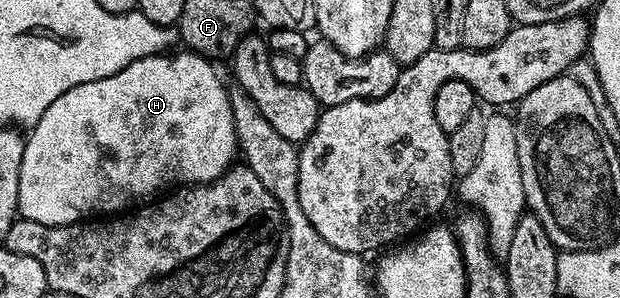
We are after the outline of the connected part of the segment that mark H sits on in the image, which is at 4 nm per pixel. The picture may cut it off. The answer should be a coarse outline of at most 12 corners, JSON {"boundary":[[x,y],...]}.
{"boundary":[[189,50],[60,94],[29,129],[21,219],[121,213],[240,152]]}

